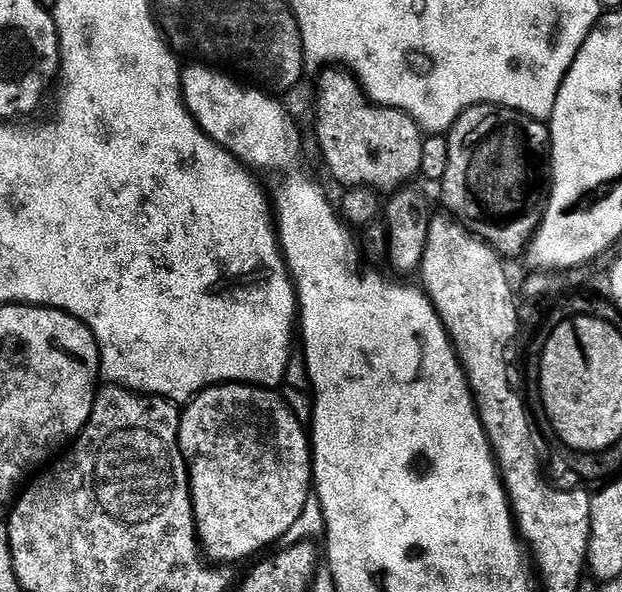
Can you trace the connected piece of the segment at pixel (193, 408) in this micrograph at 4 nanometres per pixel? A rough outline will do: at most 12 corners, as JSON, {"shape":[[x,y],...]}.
{"shape":[[263,386],[180,413],[203,551],[282,539],[314,488],[310,438]]}

